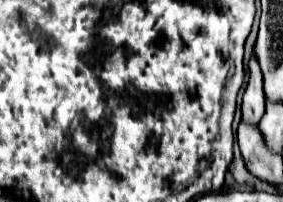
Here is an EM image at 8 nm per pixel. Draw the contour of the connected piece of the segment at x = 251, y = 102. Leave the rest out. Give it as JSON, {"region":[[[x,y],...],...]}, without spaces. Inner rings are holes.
{"region":[[[255,57],[249,61],[249,83],[247,83],[247,89],[243,93],[241,113],[243,113],[241,119],[249,125],[257,125],[265,113],[265,95],[261,89],[261,71],[259,71]]]}

